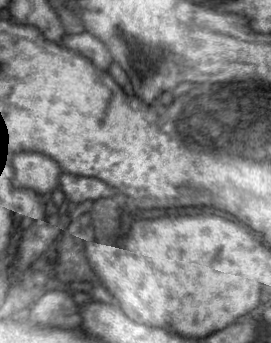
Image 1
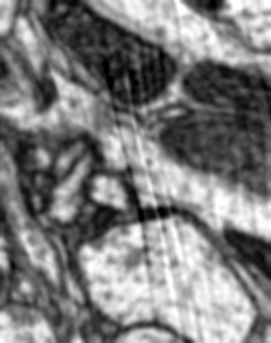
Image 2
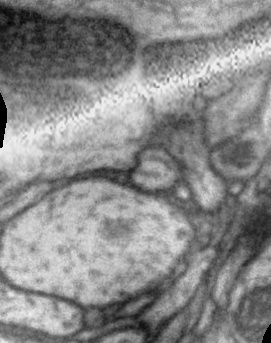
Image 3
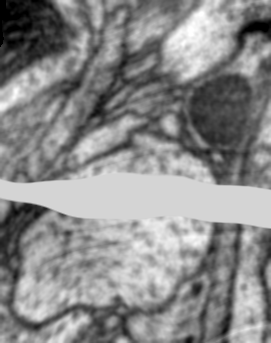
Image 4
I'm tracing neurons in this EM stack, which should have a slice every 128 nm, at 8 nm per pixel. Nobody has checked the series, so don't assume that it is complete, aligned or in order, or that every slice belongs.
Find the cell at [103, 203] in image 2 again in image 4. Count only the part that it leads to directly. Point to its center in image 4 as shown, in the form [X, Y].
[106, 138]

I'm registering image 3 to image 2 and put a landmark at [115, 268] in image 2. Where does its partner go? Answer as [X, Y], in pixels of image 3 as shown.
[136, 247]

